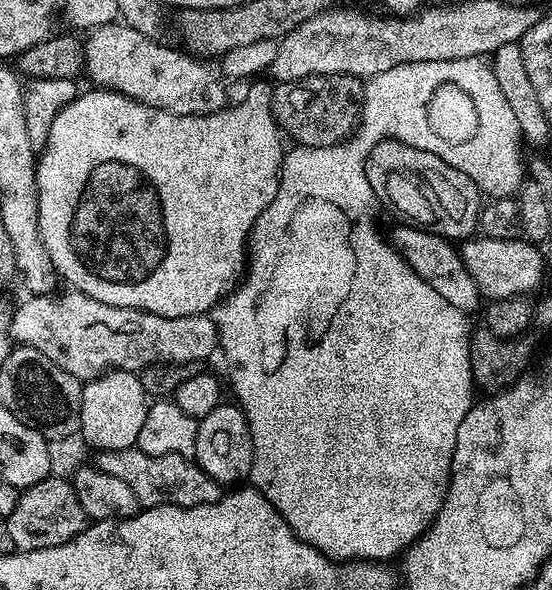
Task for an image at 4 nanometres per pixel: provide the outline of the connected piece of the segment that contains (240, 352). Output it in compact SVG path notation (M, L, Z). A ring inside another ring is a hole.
M462 59L461 61L417 61L409 65L397 65L393 69L385 69L385 73L377 73L366 80L363 89L362 106L365 113L359 116L359 125L342 143L334 143L328 147L305 147L295 145L284 154L283 166L279 168L279 188L277 197L255 219L255 227L251 230L249 240L249 258L245 264L245 274L236 290L226 296L213 309L216 331L219 334L218 350L223 353L227 362L227 371L231 374L231 387L235 390L234 402L243 410L249 425L249 433L253 441L253 465L249 476L255 490L261 492L266 499L279 511L289 529L302 541L330 559L339 561L388 561L401 549L406 549L420 539L427 531L429 524L435 519L440 505L447 498L447 483L451 480L451 462L453 449L457 445L457 429L461 429L461 421L465 421L465 413L473 406L471 391L471 337L473 326L468 312L453 309L433 285L426 283L404 261L402 255L391 246L390 242L375 228L375 206L377 200L369 185L367 176L367 158L374 147L382 139L399 139L405 145L416 147L422 151L443 156L452 167L465 173L479 186L484 196L492 200L514 196L525 182L525 159L519 148L521 136L517 117L510 107L509 101L501 94L497 86L497 77L491 71L491 64L479 59ZM469 101L475 101L481 111L481 127L479 137L465 147L451 149L447 143L431 135L427 121L433 121L433 127L447 139L459 141L469 137L475 127L475 115L469 107Z

